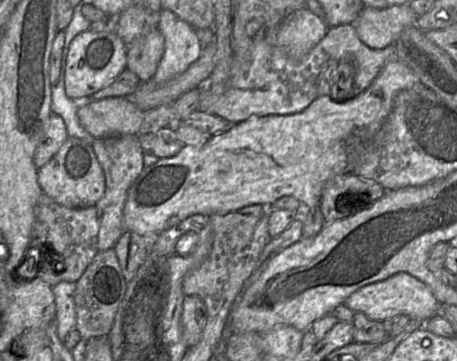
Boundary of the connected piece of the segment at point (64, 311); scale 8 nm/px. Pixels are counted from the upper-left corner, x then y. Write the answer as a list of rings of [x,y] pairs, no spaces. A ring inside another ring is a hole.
[[[61,281],[52,287],[56,305],[57,335],[64,343],[67,334],[76,328],[74,292],[76,282]]]

